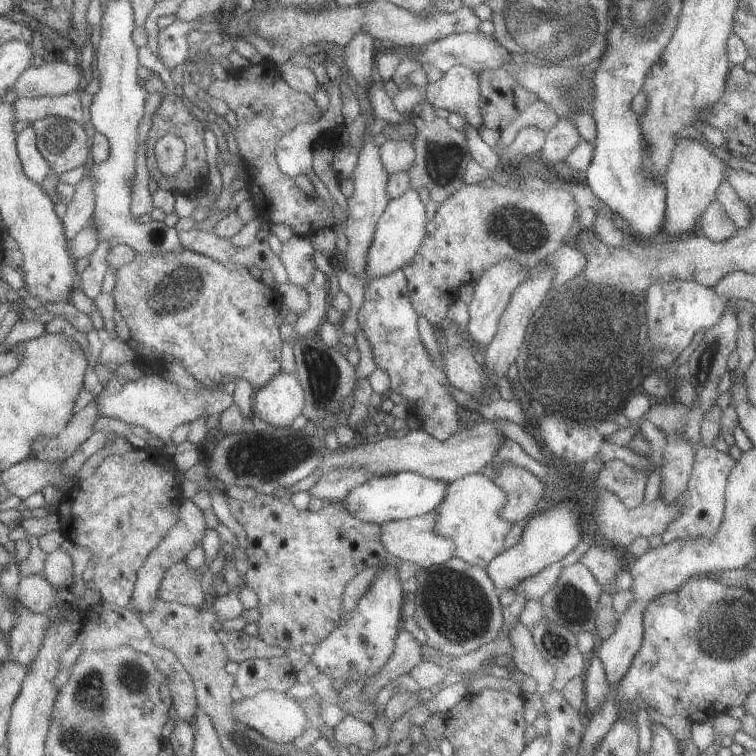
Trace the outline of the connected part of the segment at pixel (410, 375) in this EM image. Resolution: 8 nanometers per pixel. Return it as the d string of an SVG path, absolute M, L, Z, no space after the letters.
M404 269L397 270L396 273L389 274L386 277L369 279L366 302L361 308L359 321L362 330L370 339L377 365L388 372L391 378L390 390L402 394L415 405L410 406L409 409L418 420L420 428L435 436L438 440L447 441L459 429L458 424L460 422L458 422L458 412L456 412L458 404L454 400L453 382L450 380L449 374L445 369L434 364L428 348L422 342L420 328L418 328L420 316L417 307L414 306L409 278Z

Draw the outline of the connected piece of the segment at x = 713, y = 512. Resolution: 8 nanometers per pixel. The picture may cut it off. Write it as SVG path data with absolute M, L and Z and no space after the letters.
M700 445L697 448L690 480L681 496L677 498L677 502L674 503L682 507L681 513L661 534L664 545L676 539L696 537L711 539L714 536L723 519L727 478L734 465L735 460L726 451L719 451L715 446Z

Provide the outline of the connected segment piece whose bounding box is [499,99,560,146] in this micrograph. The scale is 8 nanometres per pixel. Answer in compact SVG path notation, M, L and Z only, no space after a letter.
M538 99L527 106L510 124L500 131L499 141L511 145L518 131L527 126L535 126L548 132L560 120L554 109L544 101Z

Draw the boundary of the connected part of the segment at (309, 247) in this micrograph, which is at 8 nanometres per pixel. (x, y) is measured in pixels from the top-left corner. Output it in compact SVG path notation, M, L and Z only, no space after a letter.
M297 234L290 242L283 244L281 259L287 266L291 282L306 290L318 272L314 258L316 250L310 236Z

